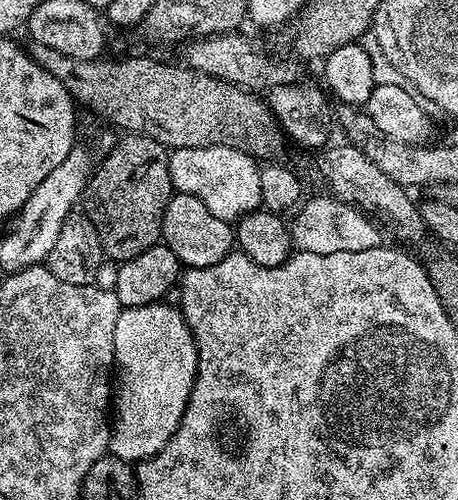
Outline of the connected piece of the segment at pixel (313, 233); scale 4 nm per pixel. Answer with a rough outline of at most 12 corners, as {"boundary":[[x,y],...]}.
{"boundary":[[310,197],[290,221],[299,252],[330,255],[381,244],[361,210]]}

